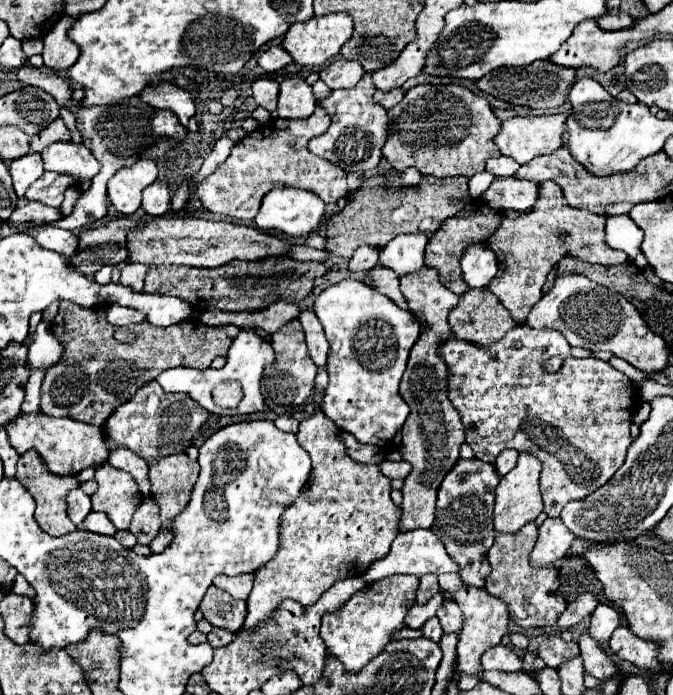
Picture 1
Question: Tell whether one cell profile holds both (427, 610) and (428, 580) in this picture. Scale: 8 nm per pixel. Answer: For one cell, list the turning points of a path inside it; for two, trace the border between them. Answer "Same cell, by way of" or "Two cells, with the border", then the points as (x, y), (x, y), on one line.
Two cells, with the border (416, 604), (422, 605), (423, 603), (426, 603), (429, 599), (431, 599), (431, 597), (437, 595), (437, 593), (442, 592)

